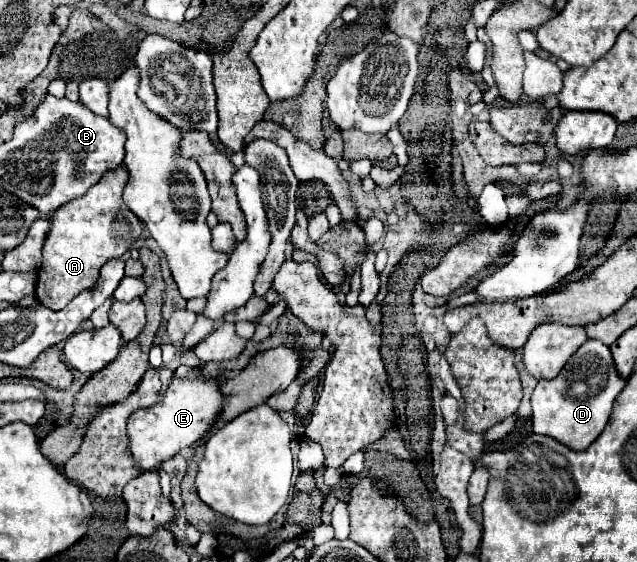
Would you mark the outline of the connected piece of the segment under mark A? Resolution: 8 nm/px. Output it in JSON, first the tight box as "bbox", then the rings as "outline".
{"bbox":[36,167,144,311],"outline":[[[116,167],[102,175],[102,179],[86,191],[86,195],[72,199],[66,207],[58,207],[50,217],[50,231],[42,247],[42,265],[38,269],[36,299],[54,311],[66,307],[76,295],[94,287],[100,267],[118,255],[124,255],[134,241],[140,239],[144,223],[124,205],[122,191],[128,181],[128,171]]]}

